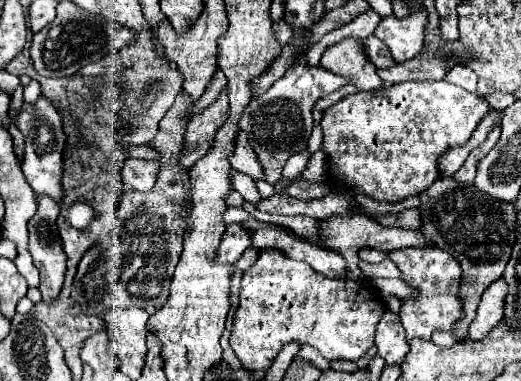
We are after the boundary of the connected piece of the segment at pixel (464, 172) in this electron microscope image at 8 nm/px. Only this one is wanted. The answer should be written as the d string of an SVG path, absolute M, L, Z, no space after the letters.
M497 126L497 128L493 128L491 132L489 132L489 136L487 136L487 140L479 146L479 148L475 148L475 150L471 150L471 154L469 154L469 158L465 160L465 164L453 174L453 178L457 180L457 182L461 182L461 184L471 184L473 182L473 178L475 178L475 172L477 172L477 164L479 164L479 160L495 146L495 142L499 140L499 132L501 132L501 128Z

